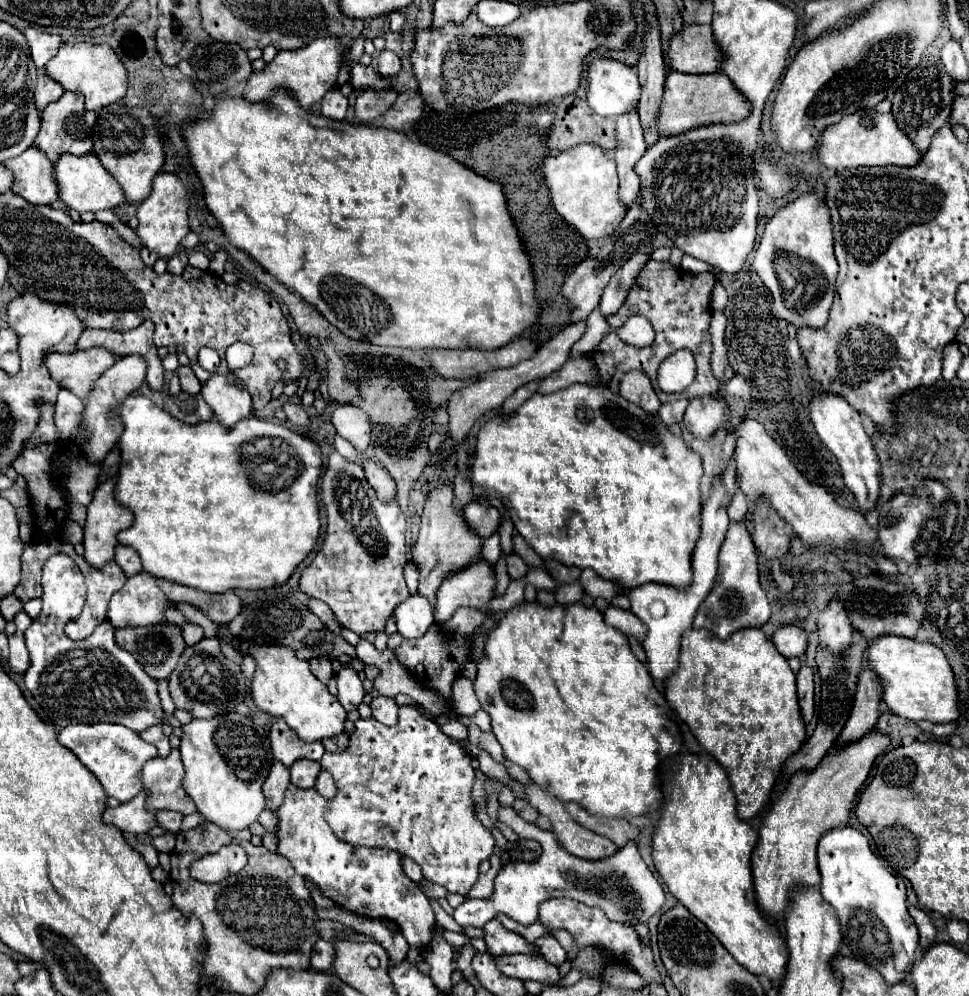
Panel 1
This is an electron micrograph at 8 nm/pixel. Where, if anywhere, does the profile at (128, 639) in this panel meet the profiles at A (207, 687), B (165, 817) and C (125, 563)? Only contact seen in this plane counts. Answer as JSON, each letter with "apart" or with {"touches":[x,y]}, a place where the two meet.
{"A":{"touches":[177,662]},"B":"apart","C":"apart"}

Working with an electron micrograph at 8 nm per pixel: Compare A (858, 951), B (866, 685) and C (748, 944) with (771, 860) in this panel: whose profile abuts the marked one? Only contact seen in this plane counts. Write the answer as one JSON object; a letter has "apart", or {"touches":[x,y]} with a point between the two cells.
{"A":{"touches":[816,851]},"B":{"touches":[857,738]},"C":{"touches":[754,885]}}

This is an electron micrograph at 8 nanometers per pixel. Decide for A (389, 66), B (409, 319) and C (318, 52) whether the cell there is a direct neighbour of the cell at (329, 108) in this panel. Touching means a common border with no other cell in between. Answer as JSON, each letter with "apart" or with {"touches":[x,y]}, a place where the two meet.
{"A":"apart","B":{"touches":[331,118]},"C":{"touches":[325,94]}}

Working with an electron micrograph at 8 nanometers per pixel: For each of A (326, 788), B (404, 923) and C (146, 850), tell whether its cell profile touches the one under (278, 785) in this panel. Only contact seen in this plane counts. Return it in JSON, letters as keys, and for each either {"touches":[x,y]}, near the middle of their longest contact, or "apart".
{"A":"apart","B":{"touches":[283,798]},"C":"apart"}

